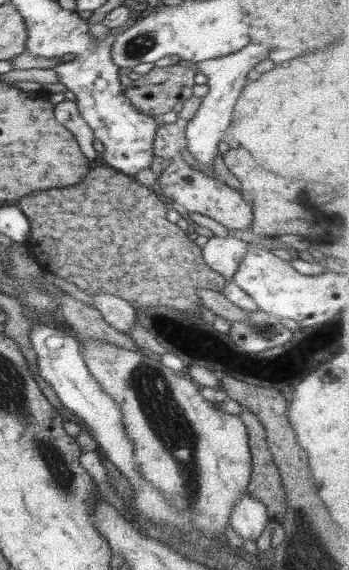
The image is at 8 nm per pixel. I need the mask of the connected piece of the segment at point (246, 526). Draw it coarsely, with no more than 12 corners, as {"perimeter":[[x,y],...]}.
{"perimeter":[[247,493],[236,502],[229,527],[256,540],[268,511]]}

